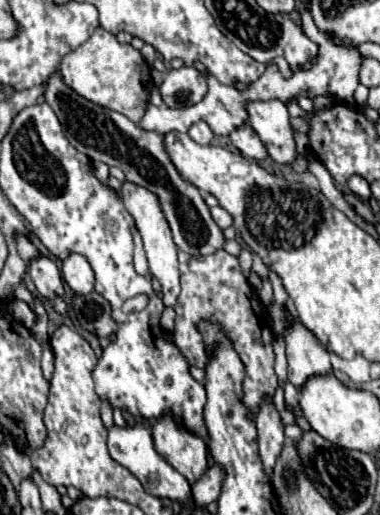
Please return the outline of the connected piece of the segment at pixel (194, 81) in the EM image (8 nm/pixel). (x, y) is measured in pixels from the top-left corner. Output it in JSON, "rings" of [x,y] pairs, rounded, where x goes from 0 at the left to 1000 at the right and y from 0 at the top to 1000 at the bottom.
{"rings":[[[513,130],[450,134],[418,177],[439,208],[497,208],[539,188],[545,157]]]}

